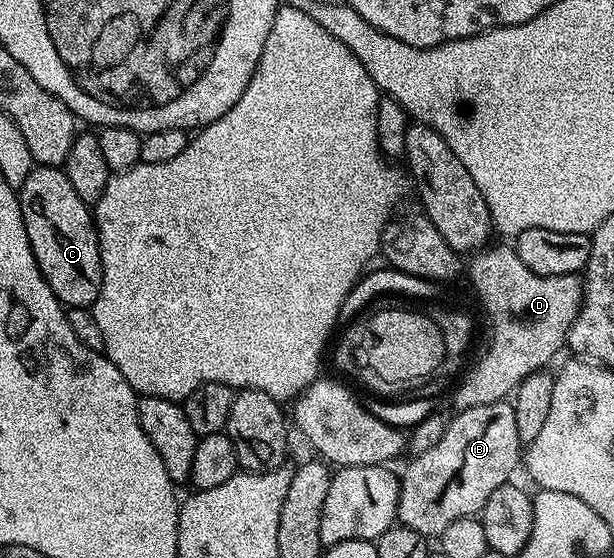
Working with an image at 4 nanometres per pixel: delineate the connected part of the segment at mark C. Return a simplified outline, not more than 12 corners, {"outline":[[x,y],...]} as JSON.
{"outline":[[33,168],[19,196],[47,287],[93,306],[101,252],[64,168]]}

